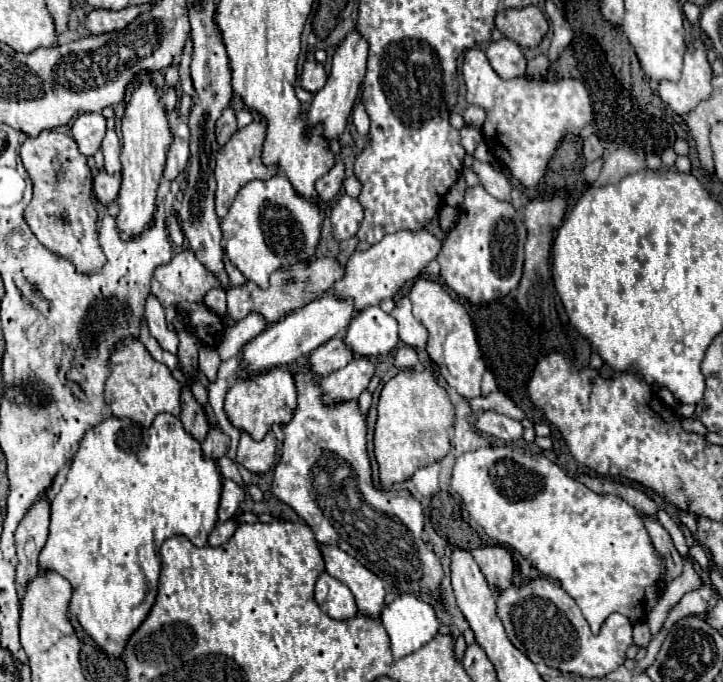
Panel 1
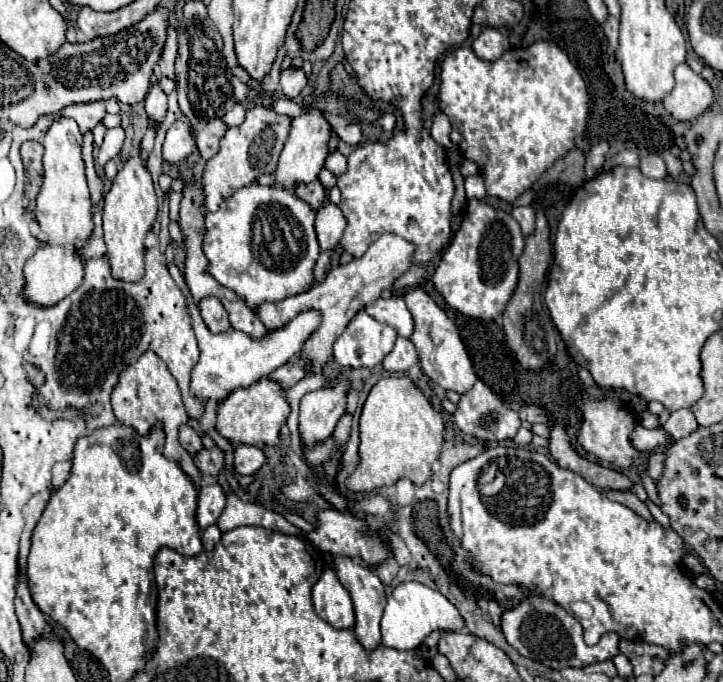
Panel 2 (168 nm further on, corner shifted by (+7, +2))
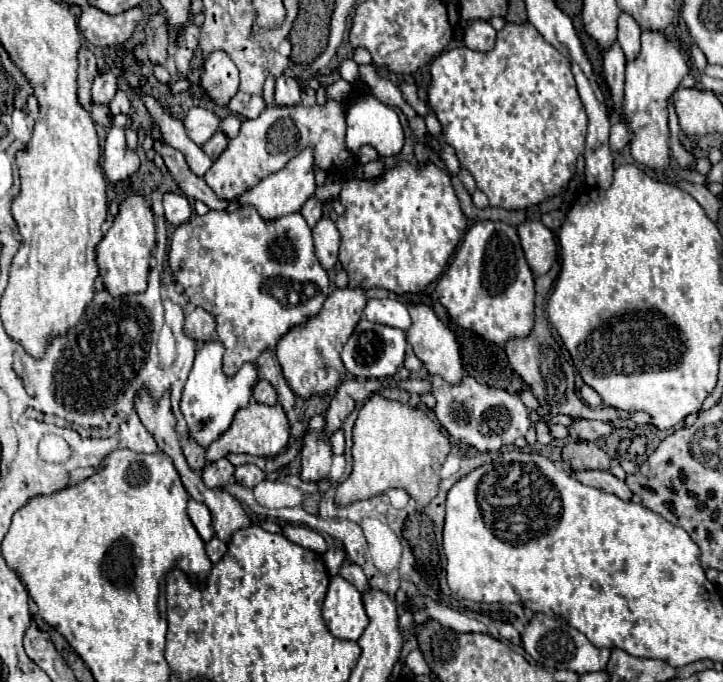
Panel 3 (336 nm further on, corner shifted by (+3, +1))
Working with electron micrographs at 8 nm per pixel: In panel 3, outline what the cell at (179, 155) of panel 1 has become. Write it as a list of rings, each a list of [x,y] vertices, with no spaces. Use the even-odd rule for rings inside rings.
[[[206,107],[190,109],[186,119],[184,119],[186,135],[196,145],[204,145],[218,131],[218,125],[220,125],[220,119]]]

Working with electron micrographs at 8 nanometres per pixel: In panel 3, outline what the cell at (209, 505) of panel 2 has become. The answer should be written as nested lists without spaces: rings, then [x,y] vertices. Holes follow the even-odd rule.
[[[190,499],[188,501],[188,515],[190,515],[196,531],[200,533],[200,537],[204,541],[210,541],[214,535],[214,529],[212,529],[212,515],[208,513],[208,507],[204,503]]]

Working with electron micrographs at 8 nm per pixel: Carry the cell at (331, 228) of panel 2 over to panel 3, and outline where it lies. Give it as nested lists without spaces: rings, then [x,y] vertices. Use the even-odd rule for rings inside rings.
[[[322,217],[316,227],[312,229],[314,245],[318,261],[324,269],[330,269],[338,261],[338,249],[340,249],[340,231],[336,229],[336,223],[330,217]]]

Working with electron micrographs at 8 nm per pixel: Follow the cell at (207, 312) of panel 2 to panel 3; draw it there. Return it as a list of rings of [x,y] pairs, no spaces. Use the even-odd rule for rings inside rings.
[[[196,307],[194,313],[190,313],[186,317],[186,333],[190,337],[194,337],[196,341],[212,341],[212,339],[218,339],[218,333],[216,333],[216,319],[214,315],[210,315],[206,309],[202,307]]]

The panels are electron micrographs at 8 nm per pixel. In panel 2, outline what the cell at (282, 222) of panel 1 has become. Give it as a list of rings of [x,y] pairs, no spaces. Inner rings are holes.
[[[250,184],[234,192],[216,212],[206,212],[206,230],[202,240],[204,256],[208,258],[208,274],[224,288],[230,288],[250,310],[256,312],[256,304],[280,302],[288,296],[308,292],[314,286],[314,264],[320,254],[320,246],[314,232],[314,210],[308,208],[296,194],[280,186]]]

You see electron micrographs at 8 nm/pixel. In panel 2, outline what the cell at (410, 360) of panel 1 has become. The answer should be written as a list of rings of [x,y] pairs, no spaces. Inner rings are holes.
[[[398,338],[394,350],[382,362],[386,372],[408,372],[414,364],[418,364],[418,354],[408,338]]]

